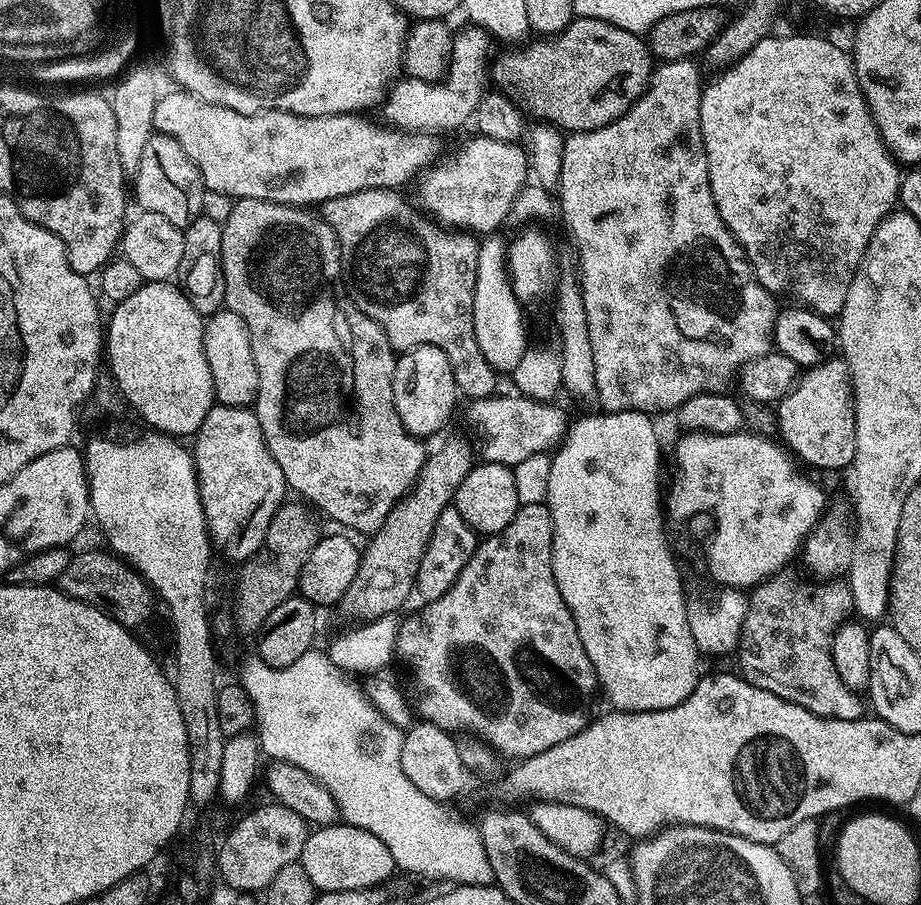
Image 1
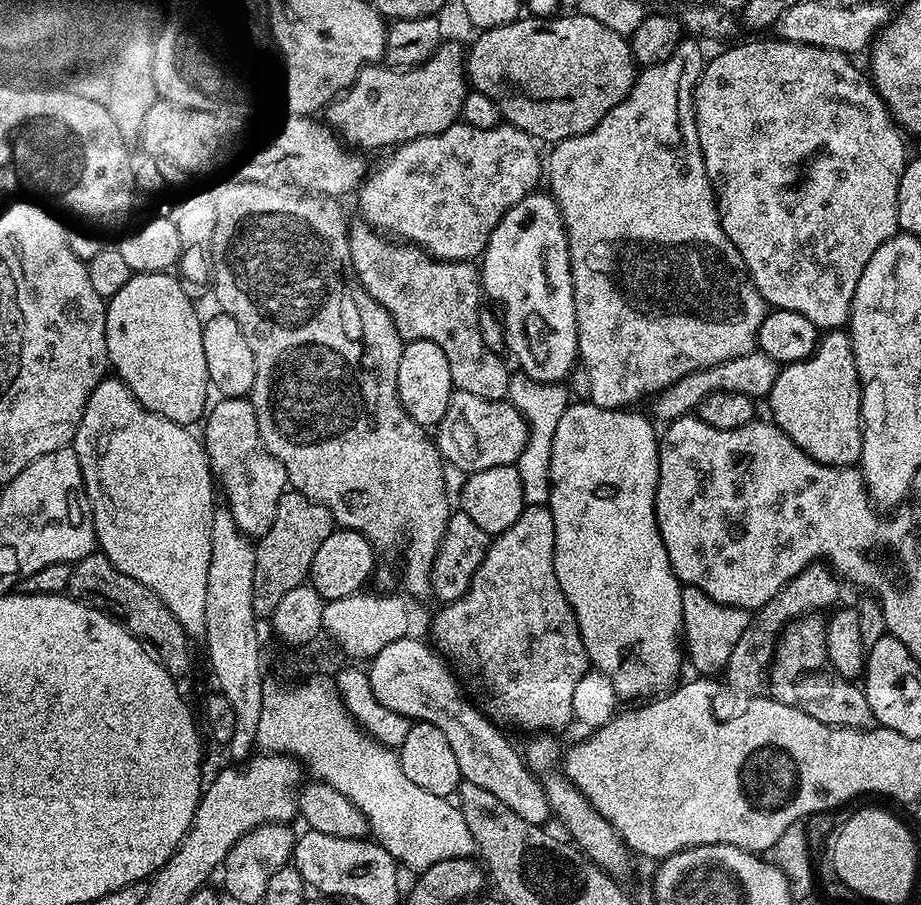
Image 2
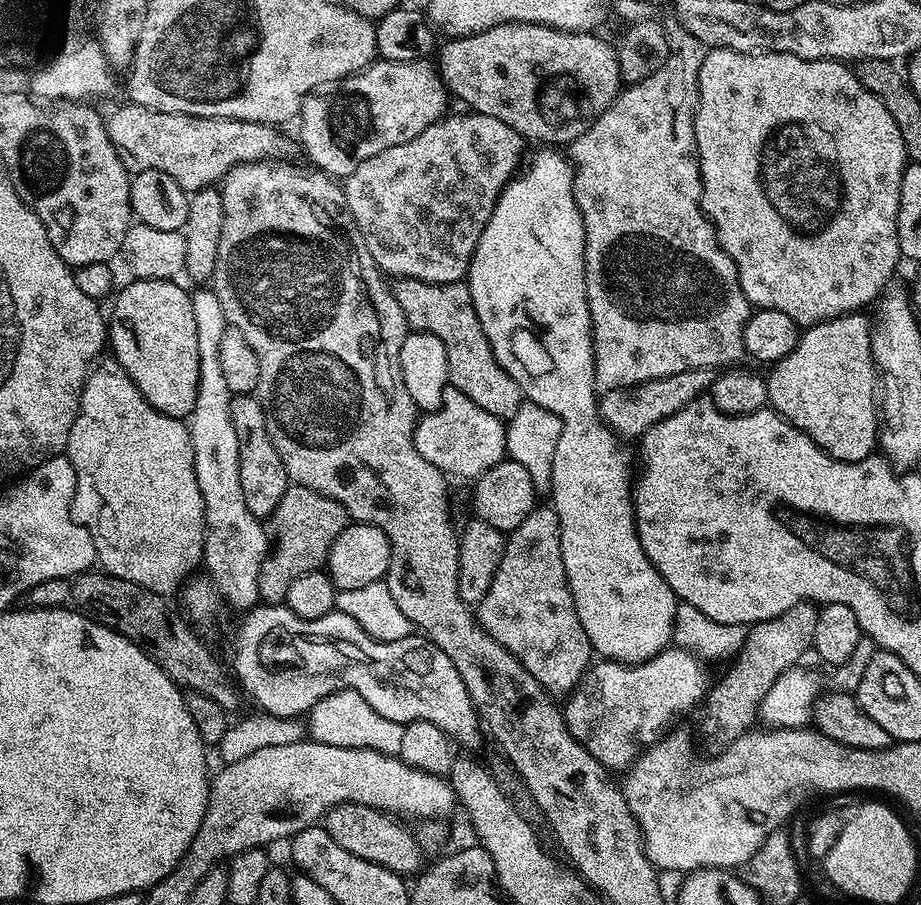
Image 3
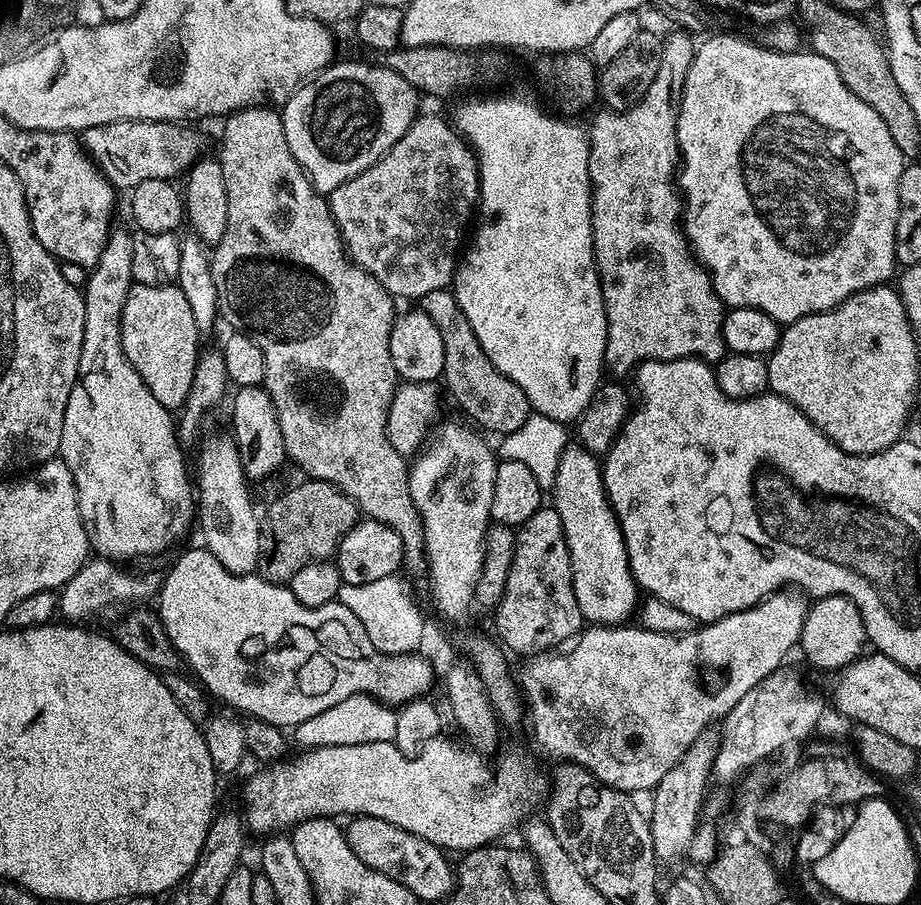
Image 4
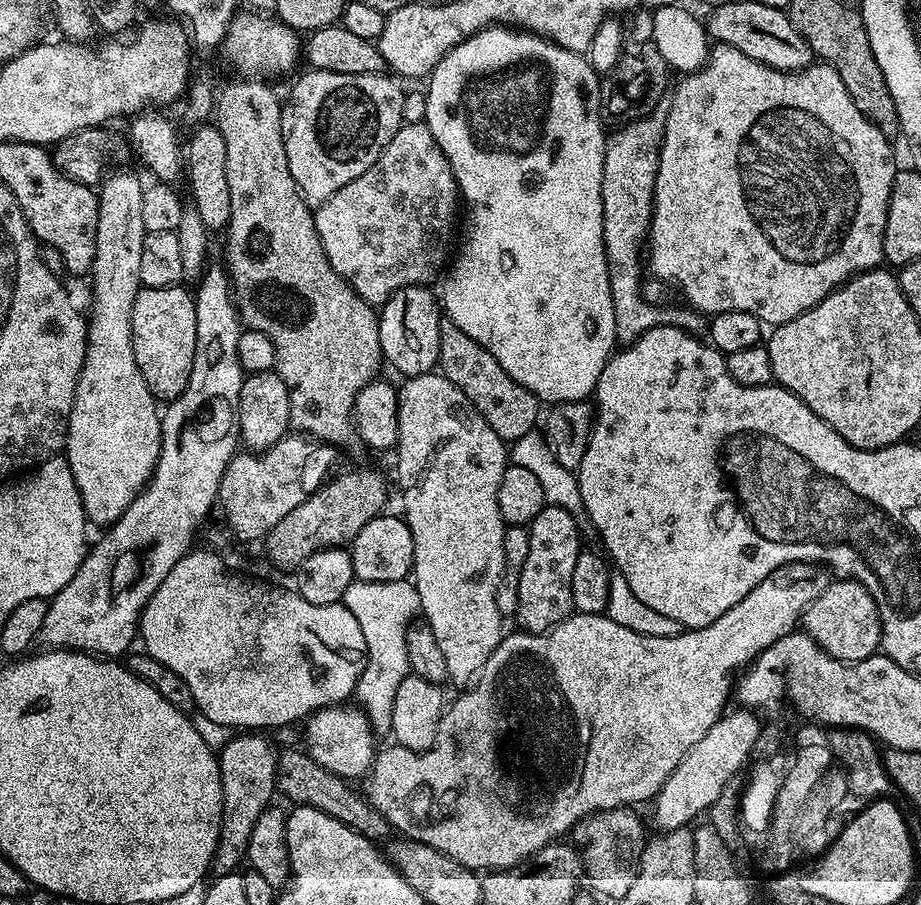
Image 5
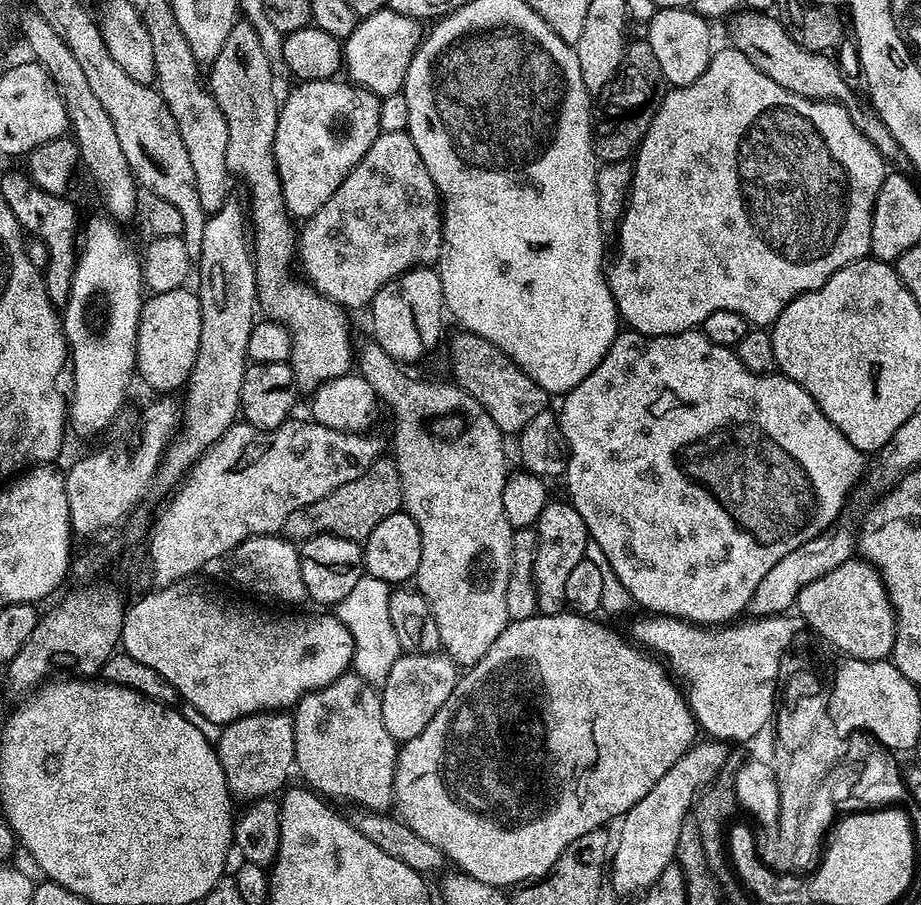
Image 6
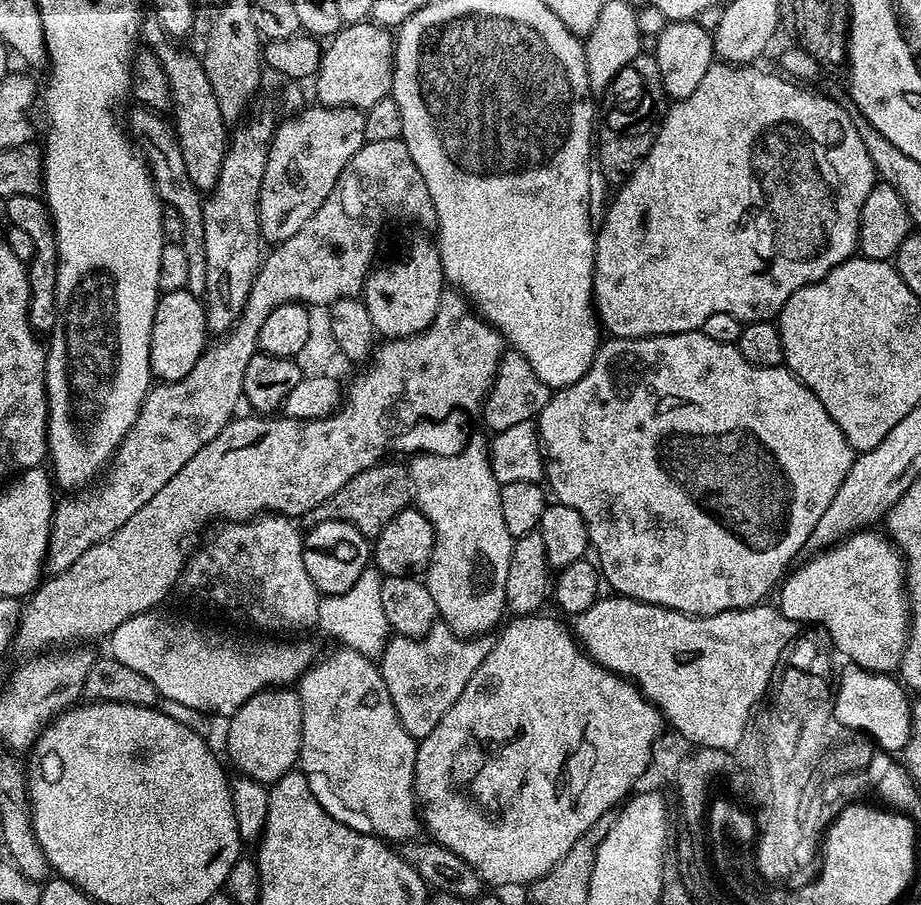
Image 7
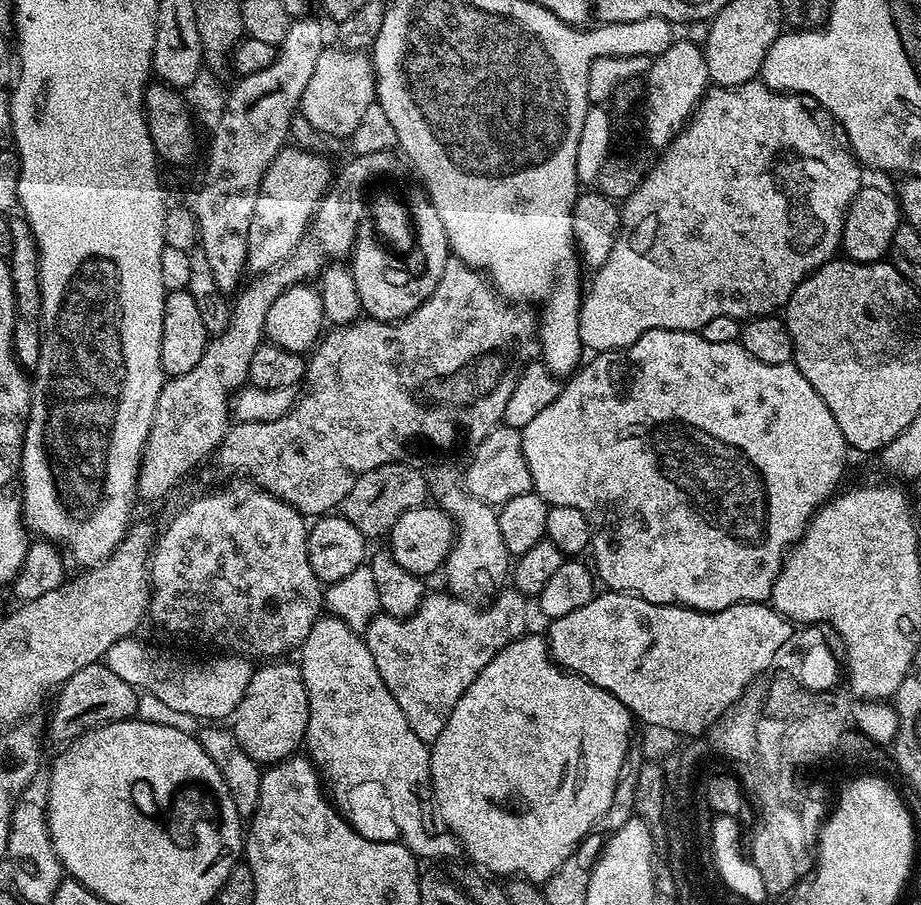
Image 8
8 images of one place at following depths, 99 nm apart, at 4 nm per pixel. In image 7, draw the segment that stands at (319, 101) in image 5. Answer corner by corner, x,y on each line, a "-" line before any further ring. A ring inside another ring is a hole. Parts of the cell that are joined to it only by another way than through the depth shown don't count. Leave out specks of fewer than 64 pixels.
305,106
296,116
281,119
275,125
272,142
268,146
268,157
264,167
264,177
260,187
260,235
269,245
275,246
281,240
288,240
330,198
346,162
358,154
365,144
364,112
359,108
326,108

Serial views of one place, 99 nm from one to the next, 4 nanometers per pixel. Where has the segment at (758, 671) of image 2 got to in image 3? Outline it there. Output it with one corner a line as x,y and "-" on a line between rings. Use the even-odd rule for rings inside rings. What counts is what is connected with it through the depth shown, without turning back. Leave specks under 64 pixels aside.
805,602
786,610
780,616
753,624
747,629
744,644
739,650
740,665
725,674
720,684
711,687
702,701
700,712
700,740
708,754
719,754
728,749
745,732
753,727
760,703
770,688
787,668
799,665
804,651
812,648
814,626
818,626
820,608

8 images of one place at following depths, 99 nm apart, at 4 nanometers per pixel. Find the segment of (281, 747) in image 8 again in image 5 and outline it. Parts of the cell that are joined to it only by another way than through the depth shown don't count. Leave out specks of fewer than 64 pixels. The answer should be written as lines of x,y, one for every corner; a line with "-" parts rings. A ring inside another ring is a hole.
248,730
243,734
236,734
229,739
226,747
219,749
220,781
222,782
222,818
220,819
220,833
218,846
214,850
211,871
216,876
224,876
228,872
237,871
242,861
248,854
250,830
254,830
254,822
258,822
258,814
266,810
273,803
272,796
276,792
276,757
277,749
272,749
272,744
267,740
267,735
257,734

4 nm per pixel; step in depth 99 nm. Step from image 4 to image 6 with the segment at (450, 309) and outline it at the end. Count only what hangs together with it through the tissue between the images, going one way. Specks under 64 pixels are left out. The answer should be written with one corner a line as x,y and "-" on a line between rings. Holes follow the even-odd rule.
456,330
452,336
452,372
455,383
480,403
505,434
519,434
538,414
549,407
550,394
530,378
504,352
473,332

